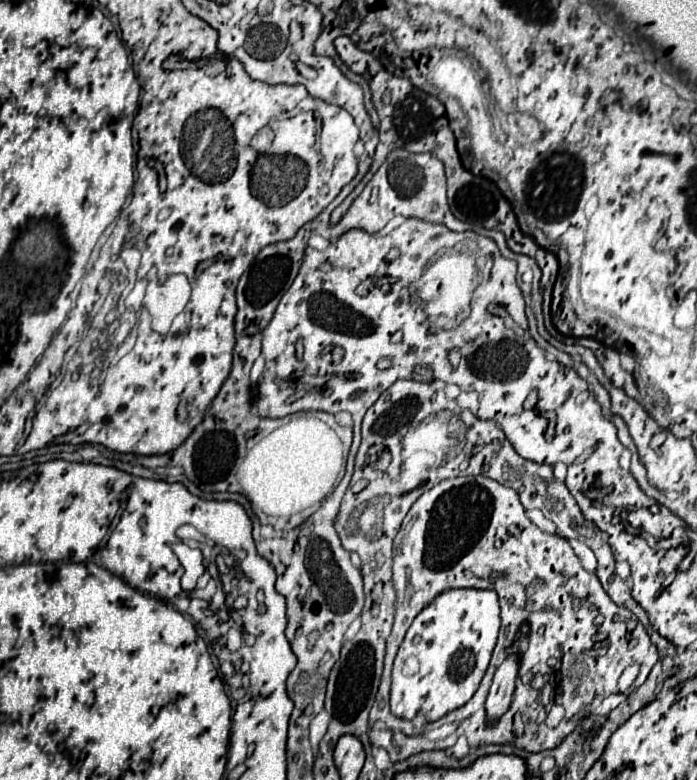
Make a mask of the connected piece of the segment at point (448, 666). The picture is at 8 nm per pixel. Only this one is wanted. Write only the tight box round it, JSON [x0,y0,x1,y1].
[390,588,500,722]

